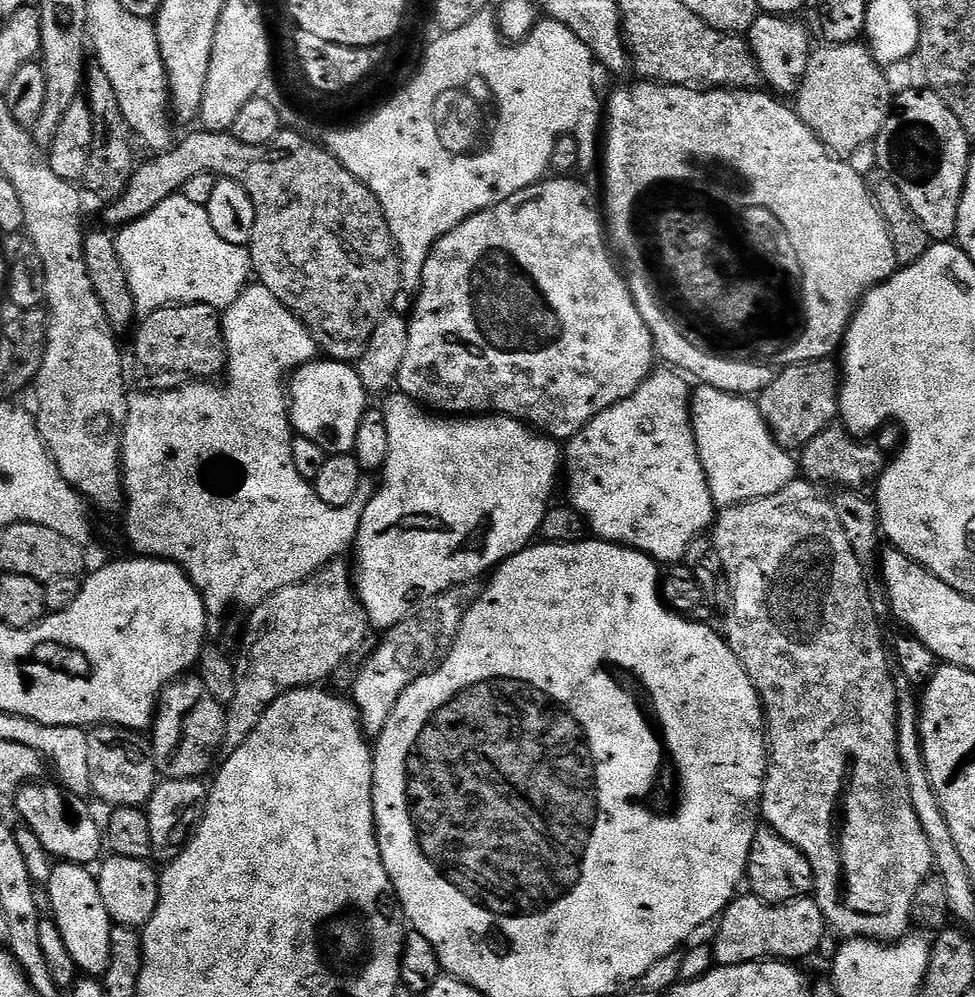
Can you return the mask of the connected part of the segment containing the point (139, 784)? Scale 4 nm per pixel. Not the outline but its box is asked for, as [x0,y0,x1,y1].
[88,724,158,808]

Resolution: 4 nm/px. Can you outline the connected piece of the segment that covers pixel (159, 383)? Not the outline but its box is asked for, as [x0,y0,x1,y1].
[135,304,228,392]

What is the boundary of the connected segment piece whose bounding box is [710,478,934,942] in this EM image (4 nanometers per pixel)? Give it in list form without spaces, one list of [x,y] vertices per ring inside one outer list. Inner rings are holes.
[[[803,478],[793,480],[790,486],[786,486],[778,494],[770,494],[761,500],[748,500],[745,504],[735,504],[729,508],[719,509],[718,515],[714,521],[714,527],[710,532],[710,539],[716,545],[718,554],[724,563],[724,575],[732,583],[732,602],[730,612],[736,615],[736,621],[729,626],[726,631],[726,639],[734,654],[742,662],[742,666],[748,671],[748,676],[752,679],[752,685],[756,687],[757,694],[760,695],[760,702],[764,705],[764,718],[766,721],[766,739],[768,741],[768,776],[764,780],[764,797],[760,799],[760,815],[763,823],[772,828],[786,842],[793,846],[807,858],[814,874],[814,899],[817,906],[822,910],[824,919],[829,929],[835,930],[844,938],[859,938],[861,940],[879,940],[881,942],[895,942],[901,936],[909,935],[912,923],[912,903],[914,894],[918,894],[918,886],[933,875],[932,855],[930,854],[930,842],[926,842],[926,833],[922,831],[922,826],[918,822],[918,814],[914,814],[914,806],[910,802],[910,790],[906,787],[906,774],[902,774],[902,762],[898,762],[898,730],[896,729],[896,682],[894,672],[888,669],[888,660],[890,664],[890,652],[886,647],[886,636],[880,633],[881,617],[877,616],[874,606],[870,602],[868,593],[869,577],[865,576],[858,558],[854,558],[854,546],[850,546],[850,541],[846,538],[846,530],[842,530],[842,522],[838,522],[838,514],[834,510],[831,499],[819,496],[817,485],[808,483]]]

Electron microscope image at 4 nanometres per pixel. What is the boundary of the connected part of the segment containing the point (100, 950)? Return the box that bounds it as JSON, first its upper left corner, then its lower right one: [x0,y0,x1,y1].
[46,862,113,978]

